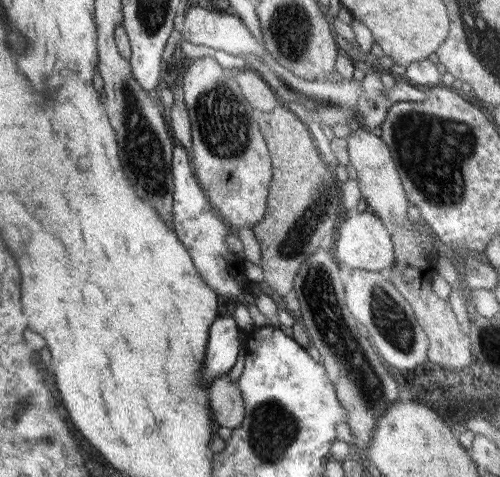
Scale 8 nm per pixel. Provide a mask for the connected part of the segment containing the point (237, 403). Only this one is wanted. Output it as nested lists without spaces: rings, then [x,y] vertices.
[[[228,374],[217,375],[208,385],[210,409],[212,415],[222,427],[234,429],[245,418],[245,403],[237,382]]]

